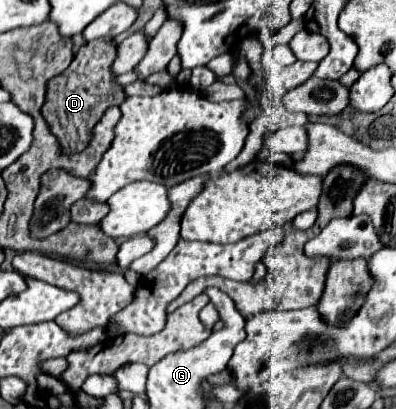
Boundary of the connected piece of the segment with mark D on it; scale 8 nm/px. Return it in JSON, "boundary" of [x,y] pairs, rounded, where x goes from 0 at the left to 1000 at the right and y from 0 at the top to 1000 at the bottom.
{"boundary":[[[245,93],[199,117],[199,132],[184,142],[179,161],[124,196],[119,240],[104,264],[129,323],[149,337],[159,372],[205,372],[235,337],[235,313],[255,293],[260,274],[275,259],[306,259],[316,235],[311,210],[290,200],[290,181],[280,171],[285,147],[295,142],[295,112],[280,93]]]}

